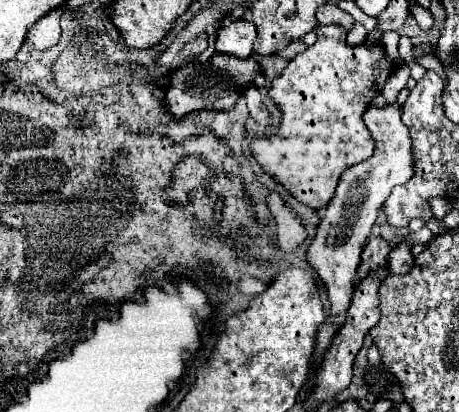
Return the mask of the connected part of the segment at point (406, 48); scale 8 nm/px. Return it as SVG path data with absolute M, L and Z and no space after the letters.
M400 37L398 43L398 51L407 64L413 63L413 61L415 61L413 57L413 45L408 37Z

